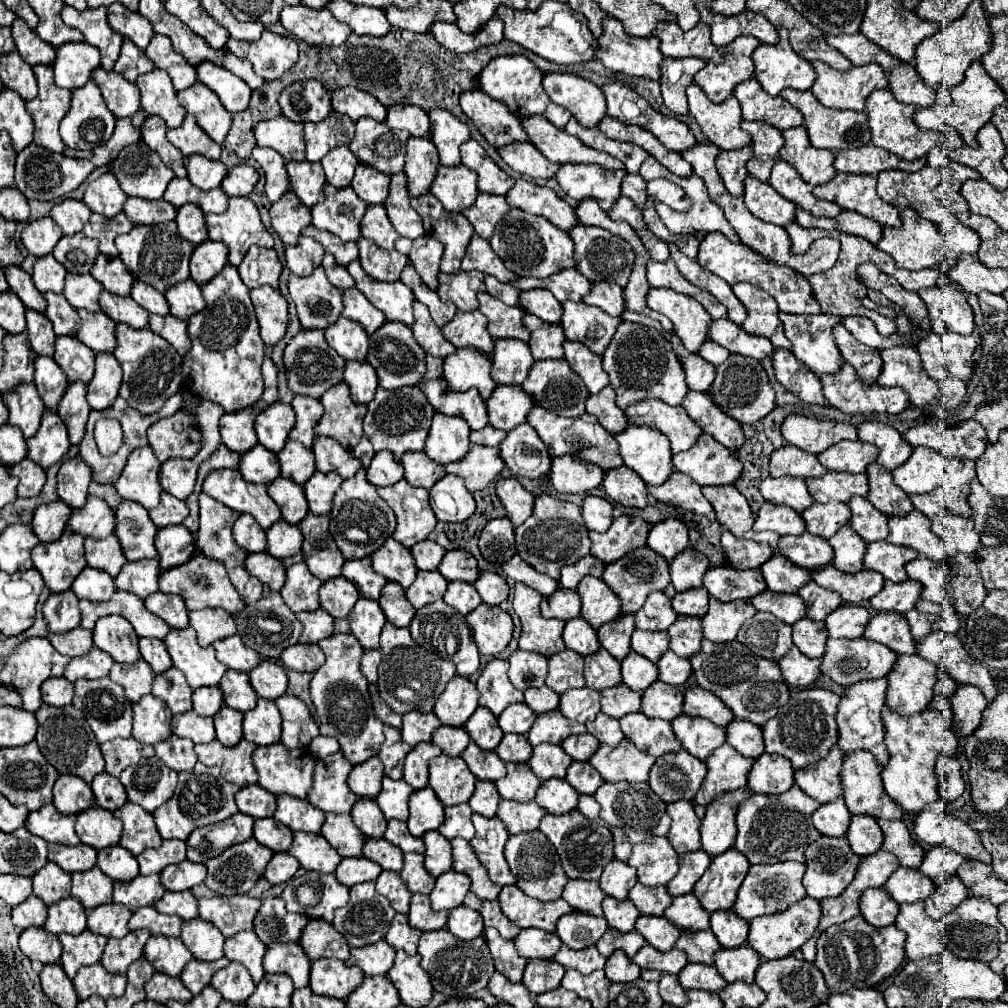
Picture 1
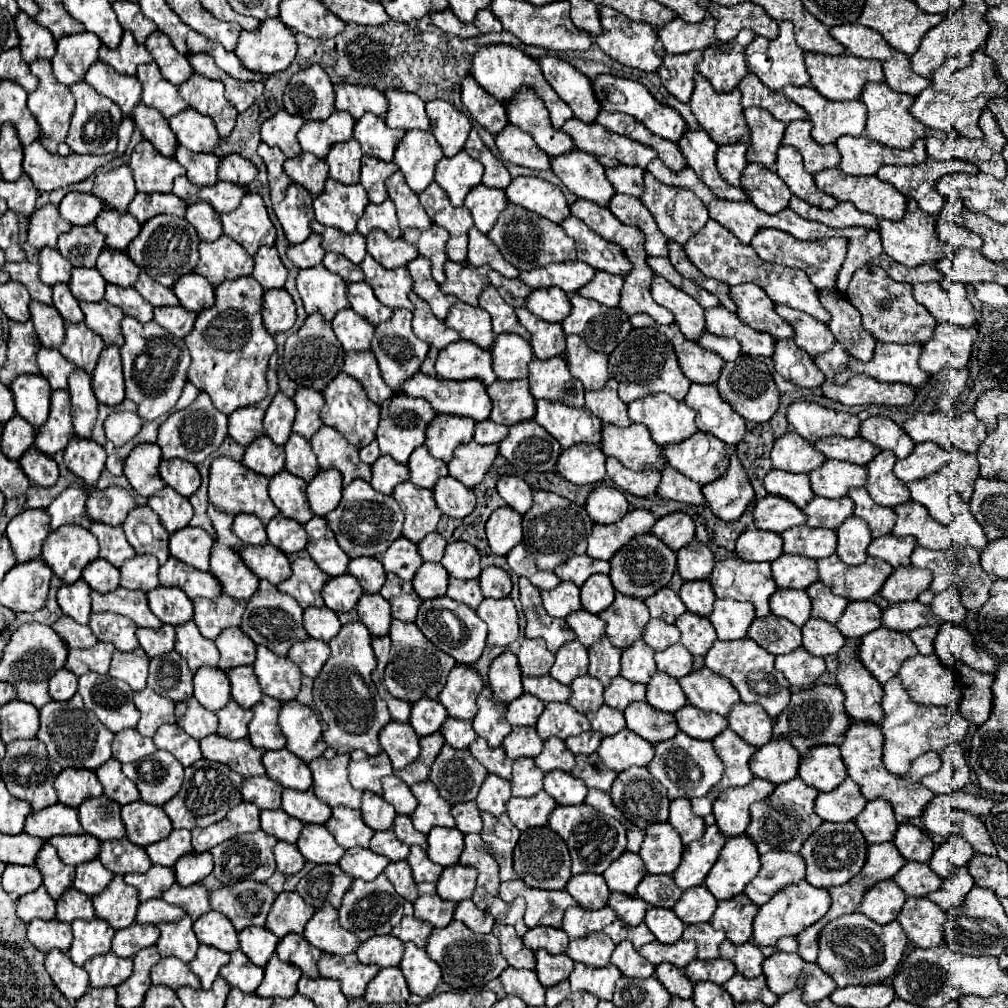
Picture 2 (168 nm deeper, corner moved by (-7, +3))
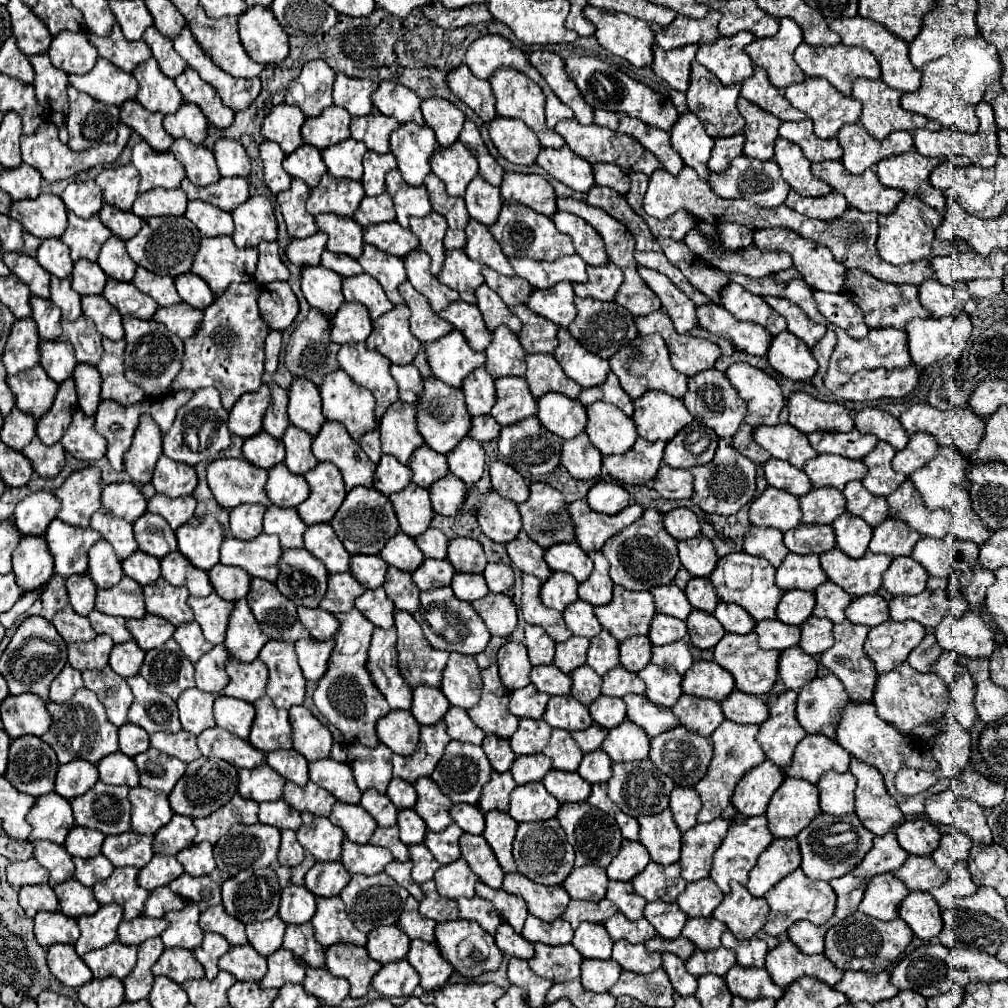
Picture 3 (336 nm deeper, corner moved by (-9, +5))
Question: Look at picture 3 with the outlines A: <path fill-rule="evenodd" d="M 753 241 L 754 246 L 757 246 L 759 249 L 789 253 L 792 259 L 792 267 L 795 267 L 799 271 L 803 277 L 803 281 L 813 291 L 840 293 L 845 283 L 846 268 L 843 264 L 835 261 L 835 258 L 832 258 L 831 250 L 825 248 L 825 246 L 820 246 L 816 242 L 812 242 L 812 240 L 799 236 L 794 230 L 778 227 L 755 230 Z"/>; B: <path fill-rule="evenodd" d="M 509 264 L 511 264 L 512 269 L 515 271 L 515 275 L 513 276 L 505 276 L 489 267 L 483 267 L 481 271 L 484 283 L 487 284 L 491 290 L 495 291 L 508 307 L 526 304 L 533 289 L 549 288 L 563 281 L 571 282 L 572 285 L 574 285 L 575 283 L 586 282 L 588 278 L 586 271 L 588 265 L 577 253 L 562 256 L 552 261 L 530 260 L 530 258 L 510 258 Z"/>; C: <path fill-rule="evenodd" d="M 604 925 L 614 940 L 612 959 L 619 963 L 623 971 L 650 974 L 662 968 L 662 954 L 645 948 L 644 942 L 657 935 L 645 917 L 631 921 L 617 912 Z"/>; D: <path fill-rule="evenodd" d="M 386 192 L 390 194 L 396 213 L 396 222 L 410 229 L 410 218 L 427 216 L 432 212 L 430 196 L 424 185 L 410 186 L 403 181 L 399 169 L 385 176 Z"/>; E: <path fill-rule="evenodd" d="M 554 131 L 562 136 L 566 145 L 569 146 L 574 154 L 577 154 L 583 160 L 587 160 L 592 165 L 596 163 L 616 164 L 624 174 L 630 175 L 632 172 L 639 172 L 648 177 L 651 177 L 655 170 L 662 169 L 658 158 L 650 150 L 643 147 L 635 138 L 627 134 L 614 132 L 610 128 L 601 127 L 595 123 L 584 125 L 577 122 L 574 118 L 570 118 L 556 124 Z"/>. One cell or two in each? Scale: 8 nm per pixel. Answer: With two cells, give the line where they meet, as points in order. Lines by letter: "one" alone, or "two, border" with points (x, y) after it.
A: one
B: two, border (515, 275), (522, 277), (534, 288)
C: two, border (614, 941), (617, 939), (627, 939), (633, 943), (643, 944)
D: one
E: one

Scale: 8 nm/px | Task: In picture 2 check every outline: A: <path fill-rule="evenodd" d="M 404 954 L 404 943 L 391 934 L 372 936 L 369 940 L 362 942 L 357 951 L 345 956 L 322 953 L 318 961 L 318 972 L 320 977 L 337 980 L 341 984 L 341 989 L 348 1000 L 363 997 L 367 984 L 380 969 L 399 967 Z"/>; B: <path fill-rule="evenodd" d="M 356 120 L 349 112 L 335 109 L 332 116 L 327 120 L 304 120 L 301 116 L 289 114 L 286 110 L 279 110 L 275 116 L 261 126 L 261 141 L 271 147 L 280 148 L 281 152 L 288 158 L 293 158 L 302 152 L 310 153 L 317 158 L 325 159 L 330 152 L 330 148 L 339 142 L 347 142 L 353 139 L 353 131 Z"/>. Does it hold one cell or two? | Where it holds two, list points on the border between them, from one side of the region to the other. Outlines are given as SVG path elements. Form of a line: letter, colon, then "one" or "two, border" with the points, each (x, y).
A: two, border (355, 953), (362, 963), (374, 964), (379, 969)
B: two, border (305, 121), (296, 134), (298, 143), (303, 151)

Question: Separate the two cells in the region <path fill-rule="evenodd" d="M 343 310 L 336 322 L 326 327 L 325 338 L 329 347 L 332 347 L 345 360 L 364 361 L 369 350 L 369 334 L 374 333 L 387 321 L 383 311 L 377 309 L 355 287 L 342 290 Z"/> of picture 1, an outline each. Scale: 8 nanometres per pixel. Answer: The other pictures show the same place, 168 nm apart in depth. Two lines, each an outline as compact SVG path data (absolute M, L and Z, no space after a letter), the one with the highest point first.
M355 287L342 290L343 310L341 316L360 323L367 334L374 333L387 321L383 311L377 309Z
M339 316L336 322L326 327L325 338L329 347L345 360L364 361L367 357L369 334L360 323Z

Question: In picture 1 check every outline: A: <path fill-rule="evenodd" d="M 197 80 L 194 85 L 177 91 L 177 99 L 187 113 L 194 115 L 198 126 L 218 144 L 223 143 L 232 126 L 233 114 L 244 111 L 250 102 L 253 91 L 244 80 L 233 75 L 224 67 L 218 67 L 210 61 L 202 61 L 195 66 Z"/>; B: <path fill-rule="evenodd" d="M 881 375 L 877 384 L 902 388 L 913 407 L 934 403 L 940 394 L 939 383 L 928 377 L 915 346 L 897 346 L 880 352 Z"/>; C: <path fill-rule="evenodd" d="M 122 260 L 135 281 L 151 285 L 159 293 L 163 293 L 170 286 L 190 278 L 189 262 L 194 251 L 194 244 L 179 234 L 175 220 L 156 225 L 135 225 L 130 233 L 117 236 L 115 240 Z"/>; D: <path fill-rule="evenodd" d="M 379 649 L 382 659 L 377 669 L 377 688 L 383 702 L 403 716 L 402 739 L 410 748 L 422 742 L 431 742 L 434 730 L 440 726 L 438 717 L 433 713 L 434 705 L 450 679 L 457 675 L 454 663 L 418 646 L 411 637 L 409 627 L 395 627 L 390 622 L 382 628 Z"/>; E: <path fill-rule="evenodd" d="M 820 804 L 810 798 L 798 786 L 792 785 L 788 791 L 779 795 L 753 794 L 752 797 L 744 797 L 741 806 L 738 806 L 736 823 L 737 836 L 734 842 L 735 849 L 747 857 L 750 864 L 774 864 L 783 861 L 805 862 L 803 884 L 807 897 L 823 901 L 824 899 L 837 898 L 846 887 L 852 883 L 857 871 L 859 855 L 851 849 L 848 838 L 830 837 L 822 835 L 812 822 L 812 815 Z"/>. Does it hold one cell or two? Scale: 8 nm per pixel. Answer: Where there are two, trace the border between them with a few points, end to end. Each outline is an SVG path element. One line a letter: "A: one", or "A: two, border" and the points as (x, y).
A: two, border (197, 80), (203, 82), (232, 114)
B: one
C: one
D: two, border (432, 712), (414, 709), (406, 712), (403, 716)
E: two, border (822, 835), (804, 850), (803, 857), (805, 861)

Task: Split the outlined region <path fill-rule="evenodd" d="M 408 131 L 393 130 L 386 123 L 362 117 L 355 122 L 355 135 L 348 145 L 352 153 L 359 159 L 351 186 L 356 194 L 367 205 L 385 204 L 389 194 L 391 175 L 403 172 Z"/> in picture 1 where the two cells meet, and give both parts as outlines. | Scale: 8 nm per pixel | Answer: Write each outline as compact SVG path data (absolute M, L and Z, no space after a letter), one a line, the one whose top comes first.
M362 117L355 122L354 139L348 148L359 162L391 176L404 170L408 138L408 131L393 130L386 123Z
M359 162L351 186L367 205L384 205L389 194L390 179L390 175Z

